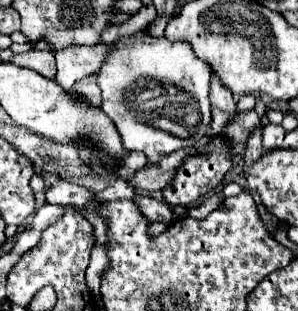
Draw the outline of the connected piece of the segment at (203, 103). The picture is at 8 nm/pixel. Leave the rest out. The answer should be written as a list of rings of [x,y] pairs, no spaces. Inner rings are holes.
[[[144,31],[130,37],[116,39],[116,51],[98,69],[98,85],[102,89],[102,109],[114,121],[122,145],[128,151],[144,153],[148,167],[158,165],[162,157],[184,149],[196,147],[204,141],[210,127],[210,77],[212,69],[192,55],[186,43],[168,43],[168,39],[154,39]],[[140,79],[172,85],[172,93],[164,93],[146,103],[130,103],[132,89]]]

